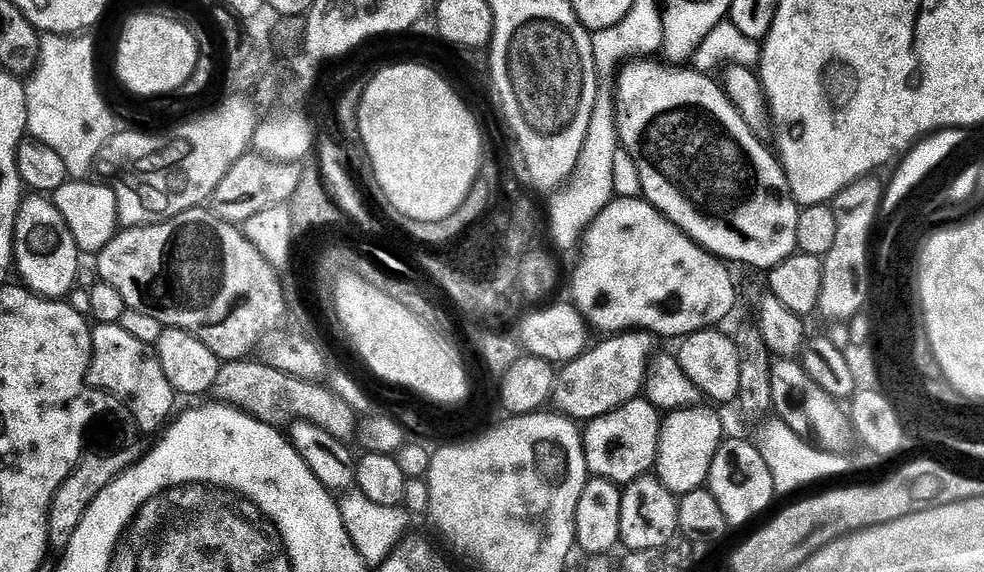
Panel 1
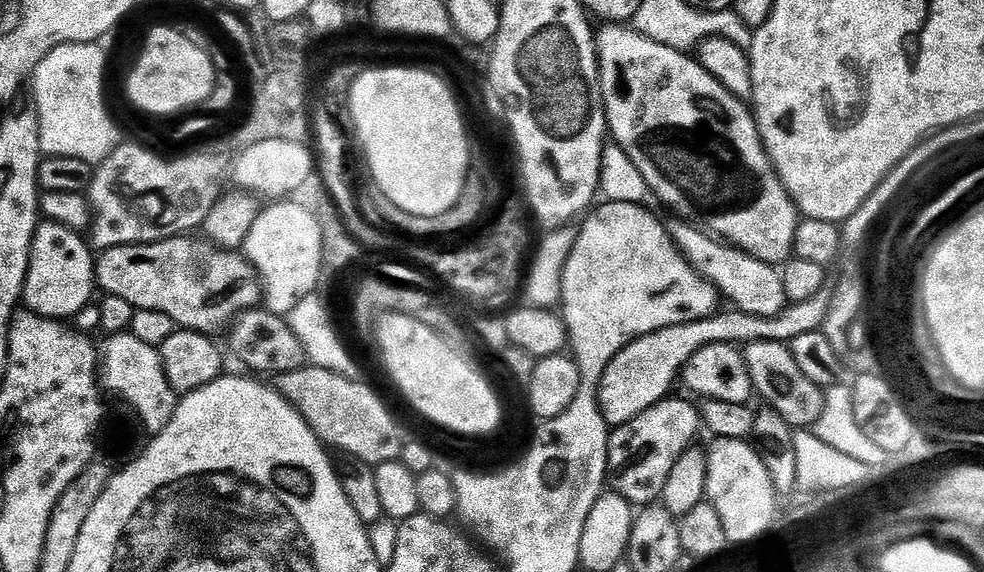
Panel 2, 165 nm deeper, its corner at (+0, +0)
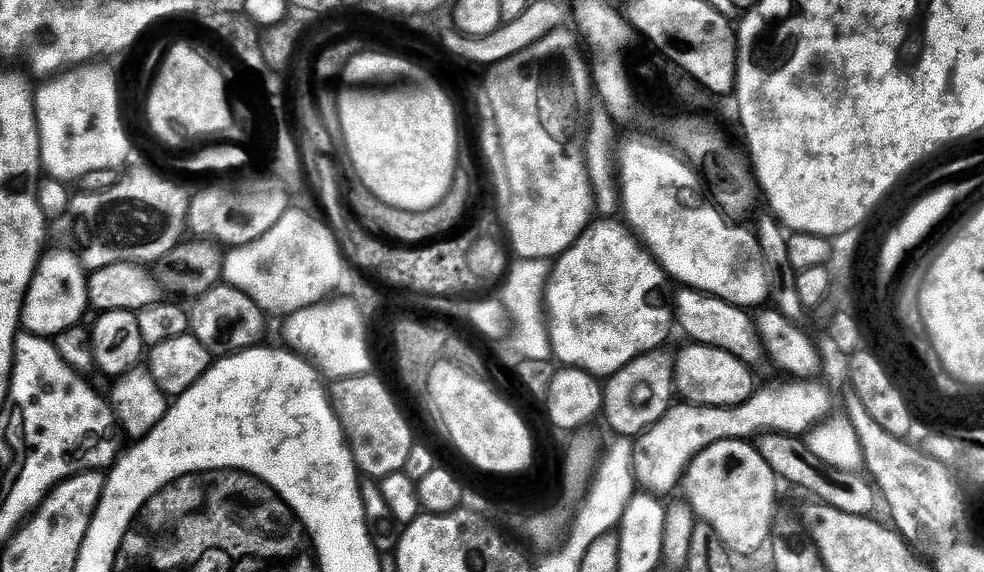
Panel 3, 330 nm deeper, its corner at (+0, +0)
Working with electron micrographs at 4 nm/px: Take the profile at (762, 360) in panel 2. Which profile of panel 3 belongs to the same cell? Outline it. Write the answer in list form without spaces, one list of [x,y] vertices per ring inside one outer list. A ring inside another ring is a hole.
[[[680,291],[684,292],[674,296],[674,320],[678,328],[689,336],[687,338],[689,341],[726,350],[734,354],[734,358],[749,366],[765,363],[766,353],[760,342],[760,336],[756,333],[756,321],[745,309],[719,300],[717,296],[707,296],[704,292]]]

